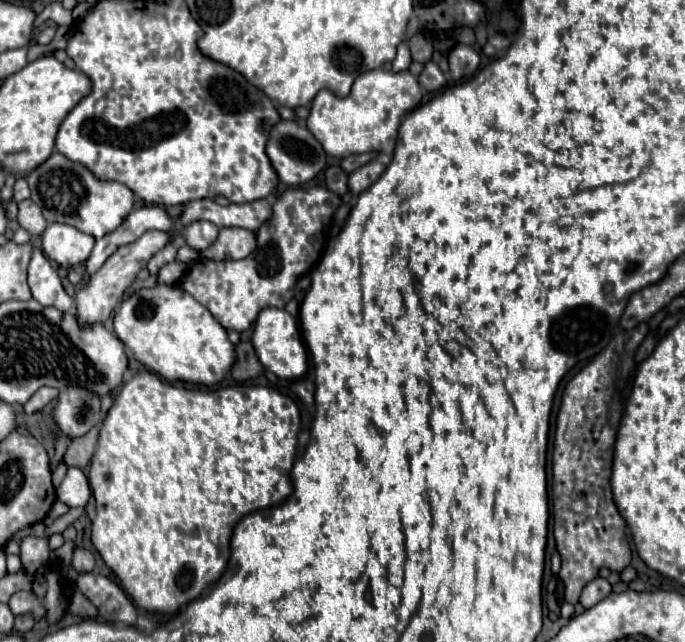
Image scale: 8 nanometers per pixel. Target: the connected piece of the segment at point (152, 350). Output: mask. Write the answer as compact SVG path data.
M156 285L124 299L114 311L114 333L134 359L168 381L216 385L236 361L226 329L180 287Z

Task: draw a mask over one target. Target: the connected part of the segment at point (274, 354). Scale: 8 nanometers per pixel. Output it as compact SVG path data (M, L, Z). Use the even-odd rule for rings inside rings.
M268 307L268 309L260 311L260 315L258 315L256 323L254 323L252 345L256 349L256 355L258 355L260 363L266 369L270 369L274 375L278 375L280 379L296 379L308 367L308 355L306 355L306 349L304 349L300 331L298 331L298 323L284 309Z

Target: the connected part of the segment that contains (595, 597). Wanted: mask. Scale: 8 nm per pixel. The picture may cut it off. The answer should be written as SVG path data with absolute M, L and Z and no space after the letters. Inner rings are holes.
M596 577L596 579L592 579L592 581L584 587L582 597L580 597L580 603L582 603L584 609L590 609L590 607L594 607L598 601L602 601L604 597L608 597L610 593L612 593L612 585L610 585L606 579Z

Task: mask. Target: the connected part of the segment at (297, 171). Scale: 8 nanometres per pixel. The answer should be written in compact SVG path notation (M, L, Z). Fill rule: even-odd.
M280 119L276 125L272 125L268 133L268 143L266 143L266 155L278 175L278 179L286 185L302 185L310 181L314 175L318 175L326 167L326 153L322 145L308 133L308 127L298 121L284 121Z

